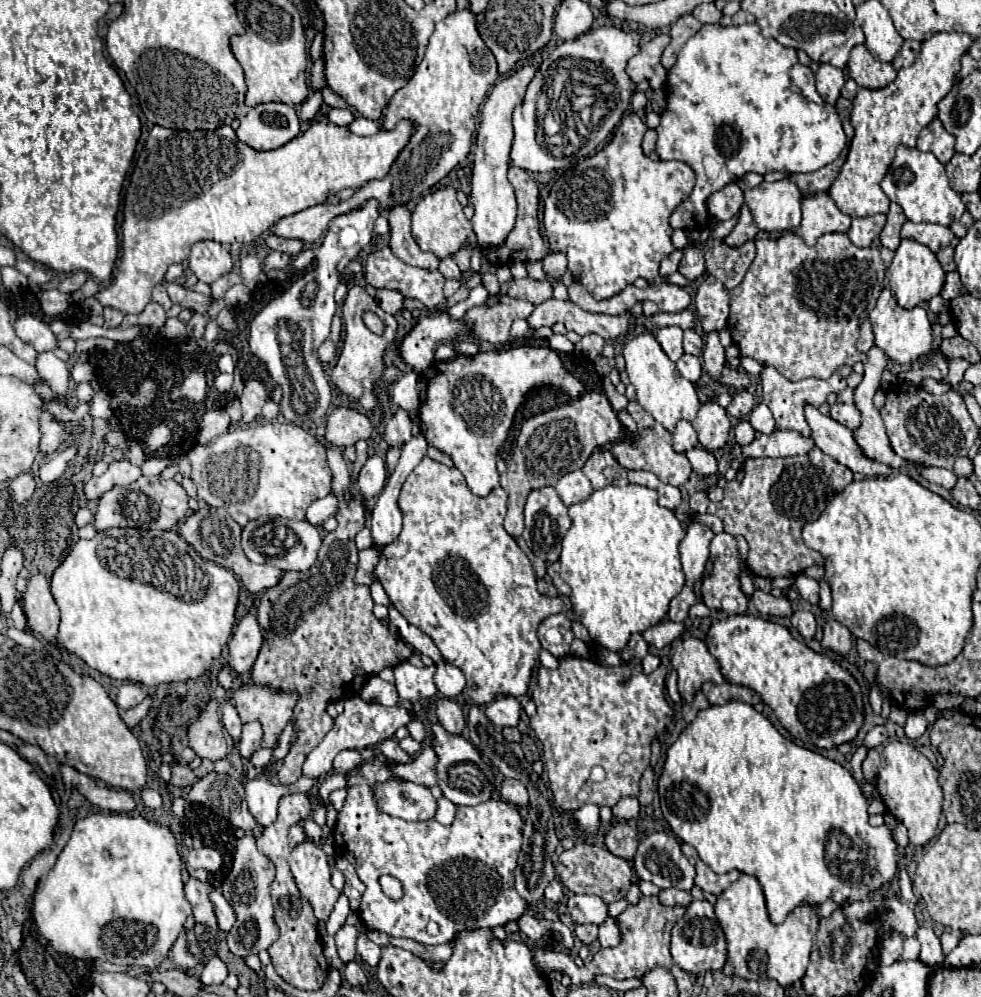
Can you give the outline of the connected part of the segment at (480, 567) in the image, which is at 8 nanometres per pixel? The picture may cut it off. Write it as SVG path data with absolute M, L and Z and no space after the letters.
M424 457L404 481L398 505L404 515L402 533L386 547L386 555L380 551L380 561L374 571L392 605L408 623L432 637L448 663L464 671L464 693L476 705L486 705L500 695L526 695L532 669L538 665L538 653L542 649L536 635L538 625L546 617L562 613L566 607L560 597L538 593L536 575L528 557L502 527L506 515L504 489L496 487L488 497L478 497L468 489L460 471Z

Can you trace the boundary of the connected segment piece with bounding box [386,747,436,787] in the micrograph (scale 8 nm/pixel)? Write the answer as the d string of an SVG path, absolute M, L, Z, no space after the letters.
M424 747L424 751L418 753L418 757L412 763L406 763L406 765L392 763L386 767L390 767L390 771L402 779L408 779L408 781L424 785L424 787L432 787L432 785L436 785L434 765L436 765L436 755L434 755L432 747Z

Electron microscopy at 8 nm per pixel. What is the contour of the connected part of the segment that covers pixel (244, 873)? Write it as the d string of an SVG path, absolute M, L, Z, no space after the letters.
M248 833L236 843L232 871L222 883L222 895L226 897L226 901L232 905L236 913L236 923L228 931L226 941L228 941L228 949L238 957L248 957L252 953L260 953L262 949L268 949L280 935L278 925L274 921L272 899L270 899L272 881L274 881L274 865L268 857L264 857L256 849L256 839L254 835Z

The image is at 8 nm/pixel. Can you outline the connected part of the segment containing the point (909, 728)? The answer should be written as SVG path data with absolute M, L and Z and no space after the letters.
M918 711L918 713L910 713L910 715L908 715L908 721L906 721L906 727L904 727L904 733L906 733L906 737L908 737L910 741L922 737L926 729L928 729L928 723L926 723L922 711Z

